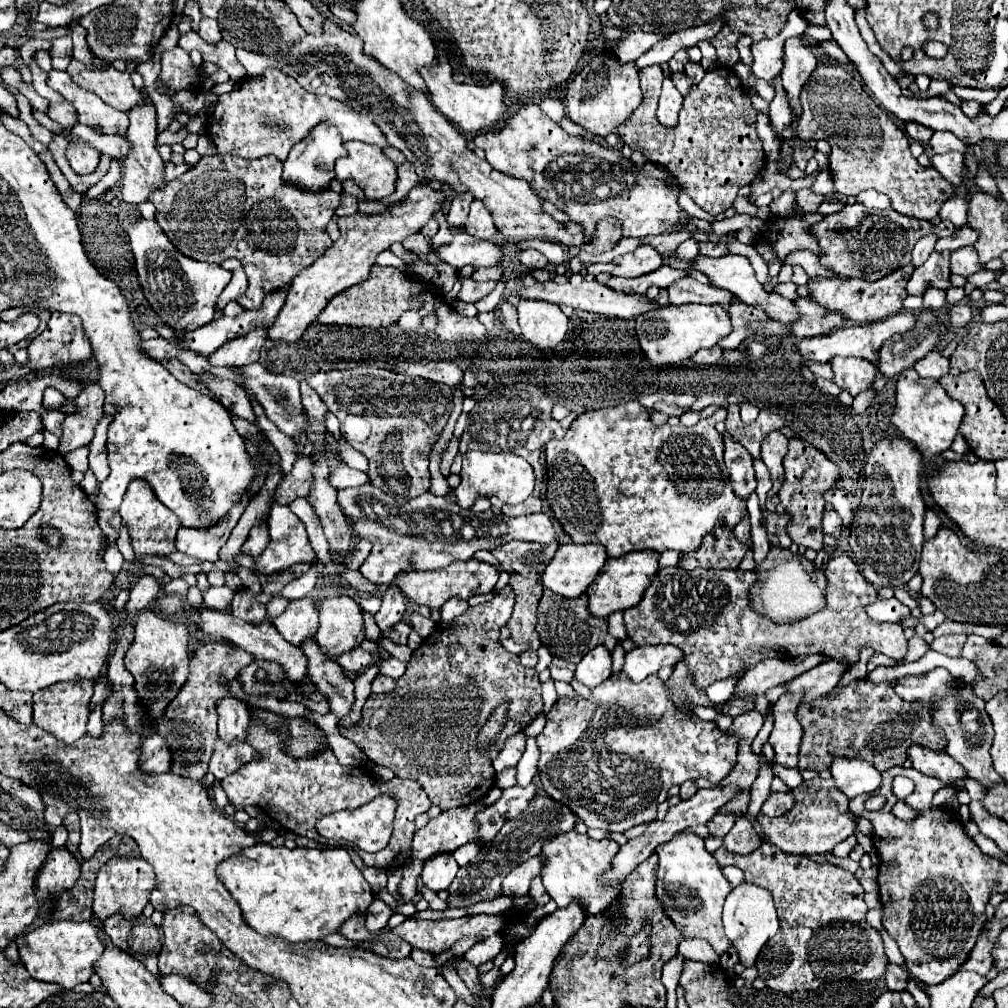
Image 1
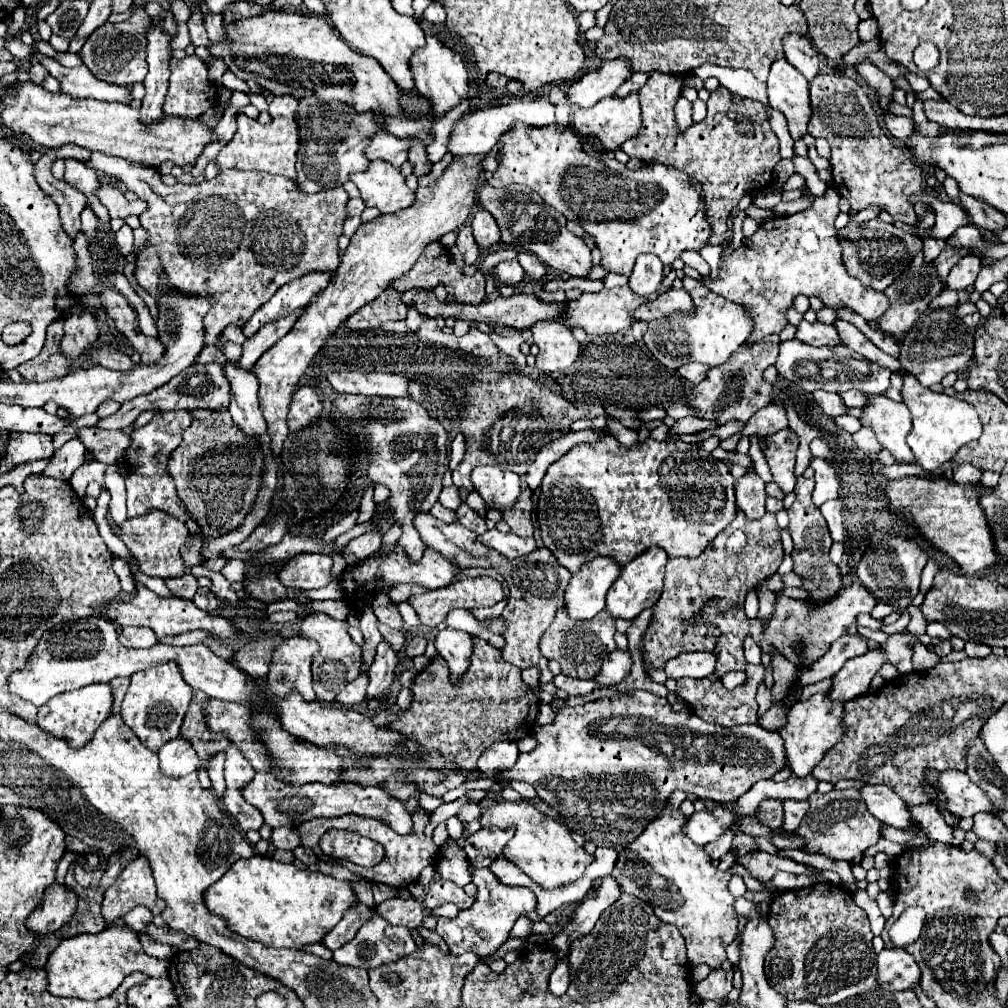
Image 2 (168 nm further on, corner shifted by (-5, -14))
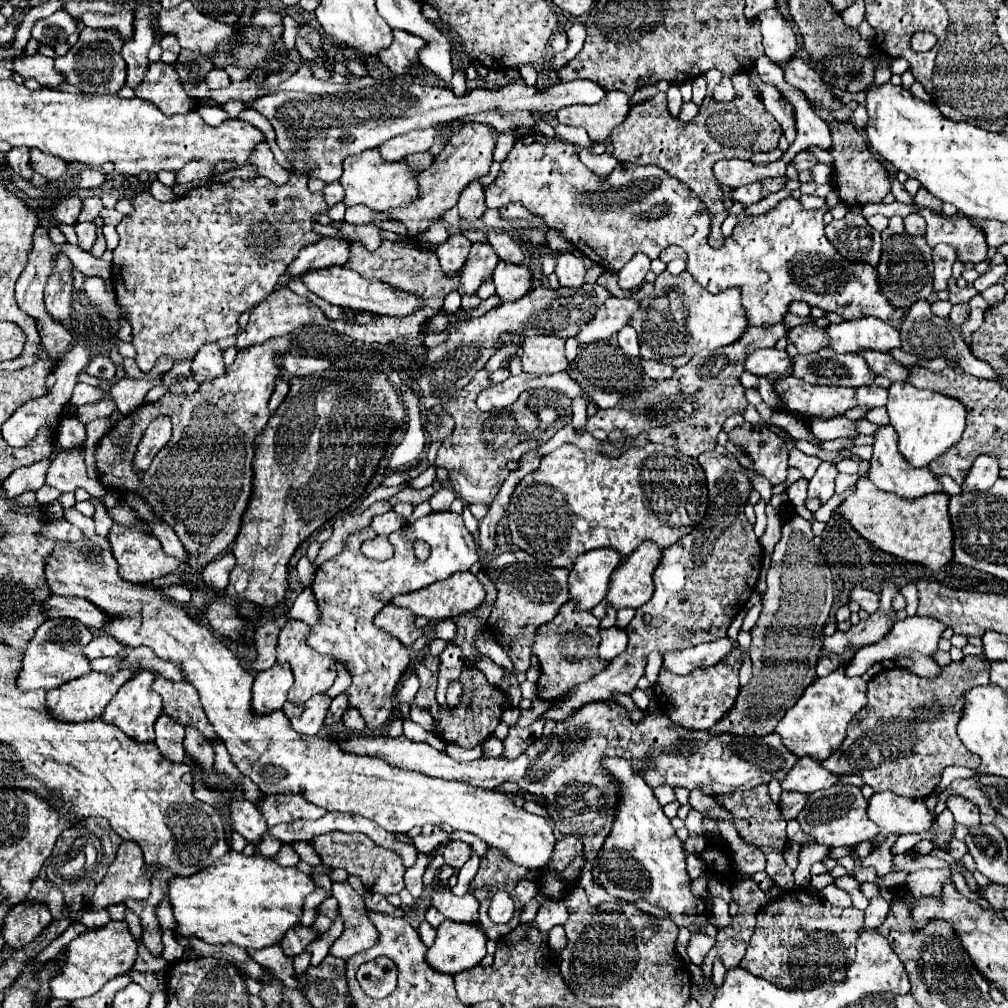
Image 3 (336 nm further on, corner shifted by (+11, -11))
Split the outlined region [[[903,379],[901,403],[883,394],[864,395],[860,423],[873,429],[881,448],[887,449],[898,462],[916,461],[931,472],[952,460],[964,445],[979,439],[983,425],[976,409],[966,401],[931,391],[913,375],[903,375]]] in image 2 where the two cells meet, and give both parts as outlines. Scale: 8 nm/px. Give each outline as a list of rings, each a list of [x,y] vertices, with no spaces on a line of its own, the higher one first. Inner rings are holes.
[[[903,375],[903,379],[902,402],[908,407],[912,418],[912,428],[907,435],[908,447],[912,449],[914,461],[931,472],[952,460],[964,445],[979,439],[983,425],[976,409],[966,401],[931,391],[913,375]]]
[[[865,394],[864,402],[859,418],[862,426],[871,427],[881,448],[887,449],[898,462],[912,463],[915,458],[907,441],[912,428],[908,407],[883,394]]]

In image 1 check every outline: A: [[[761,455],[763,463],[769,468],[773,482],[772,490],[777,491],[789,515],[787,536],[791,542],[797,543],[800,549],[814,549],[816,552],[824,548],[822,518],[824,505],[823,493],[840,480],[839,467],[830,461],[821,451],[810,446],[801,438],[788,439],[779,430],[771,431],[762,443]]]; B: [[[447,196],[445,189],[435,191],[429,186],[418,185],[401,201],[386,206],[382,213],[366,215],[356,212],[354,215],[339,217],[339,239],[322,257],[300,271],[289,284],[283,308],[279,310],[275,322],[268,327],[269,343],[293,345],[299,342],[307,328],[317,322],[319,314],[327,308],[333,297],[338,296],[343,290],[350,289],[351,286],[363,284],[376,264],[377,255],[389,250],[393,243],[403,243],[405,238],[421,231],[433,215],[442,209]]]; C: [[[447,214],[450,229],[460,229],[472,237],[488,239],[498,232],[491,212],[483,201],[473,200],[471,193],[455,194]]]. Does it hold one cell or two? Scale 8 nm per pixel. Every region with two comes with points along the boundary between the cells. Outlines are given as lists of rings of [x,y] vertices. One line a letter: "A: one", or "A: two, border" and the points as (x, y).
A: two, border (790, 439), (782, 460), (784, 480), (777, 491)
B: one
C: two, border (474, 200), (469, 206), (464, 229)

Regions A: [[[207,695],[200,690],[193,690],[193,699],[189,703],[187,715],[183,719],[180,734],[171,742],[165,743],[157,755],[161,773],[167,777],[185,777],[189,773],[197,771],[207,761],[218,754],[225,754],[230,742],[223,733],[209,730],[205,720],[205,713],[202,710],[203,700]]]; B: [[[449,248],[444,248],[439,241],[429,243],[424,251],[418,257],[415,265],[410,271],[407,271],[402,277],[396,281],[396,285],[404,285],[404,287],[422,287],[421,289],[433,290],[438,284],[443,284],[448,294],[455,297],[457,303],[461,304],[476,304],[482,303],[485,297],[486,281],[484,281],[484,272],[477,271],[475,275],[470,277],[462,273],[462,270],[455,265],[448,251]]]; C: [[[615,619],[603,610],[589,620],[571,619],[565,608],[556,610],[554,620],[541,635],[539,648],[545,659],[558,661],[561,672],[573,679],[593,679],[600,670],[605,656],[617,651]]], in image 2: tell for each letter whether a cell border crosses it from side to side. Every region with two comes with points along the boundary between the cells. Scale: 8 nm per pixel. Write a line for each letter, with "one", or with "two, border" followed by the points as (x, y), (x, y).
A: two, border (179, 736), (185, 738), (191, 744), (198, 760), (202, 764)
B: one
C: one

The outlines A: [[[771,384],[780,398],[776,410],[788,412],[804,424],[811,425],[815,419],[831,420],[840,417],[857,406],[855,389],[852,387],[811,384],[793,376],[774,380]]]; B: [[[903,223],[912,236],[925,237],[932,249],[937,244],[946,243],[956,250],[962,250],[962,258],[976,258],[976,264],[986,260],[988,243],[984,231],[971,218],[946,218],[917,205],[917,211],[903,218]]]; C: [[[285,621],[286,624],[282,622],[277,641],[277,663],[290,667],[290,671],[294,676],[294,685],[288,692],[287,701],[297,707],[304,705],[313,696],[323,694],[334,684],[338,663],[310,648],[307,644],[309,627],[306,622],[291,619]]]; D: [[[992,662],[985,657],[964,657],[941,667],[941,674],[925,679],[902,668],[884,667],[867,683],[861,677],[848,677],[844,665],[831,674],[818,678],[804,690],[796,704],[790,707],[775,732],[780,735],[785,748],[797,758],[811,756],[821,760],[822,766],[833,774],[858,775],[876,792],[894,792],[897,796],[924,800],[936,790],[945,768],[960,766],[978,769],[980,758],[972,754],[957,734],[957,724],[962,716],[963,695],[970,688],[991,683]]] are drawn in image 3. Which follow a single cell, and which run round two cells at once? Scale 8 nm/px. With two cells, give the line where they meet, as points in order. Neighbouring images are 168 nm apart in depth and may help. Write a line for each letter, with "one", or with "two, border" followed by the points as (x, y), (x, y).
A: one
B: two, border (915, 212), (923, 217), (925, 236)
C: one
D: two, border (867, 683), (866, 703), (847, 724), (841, 744), (821, 761)

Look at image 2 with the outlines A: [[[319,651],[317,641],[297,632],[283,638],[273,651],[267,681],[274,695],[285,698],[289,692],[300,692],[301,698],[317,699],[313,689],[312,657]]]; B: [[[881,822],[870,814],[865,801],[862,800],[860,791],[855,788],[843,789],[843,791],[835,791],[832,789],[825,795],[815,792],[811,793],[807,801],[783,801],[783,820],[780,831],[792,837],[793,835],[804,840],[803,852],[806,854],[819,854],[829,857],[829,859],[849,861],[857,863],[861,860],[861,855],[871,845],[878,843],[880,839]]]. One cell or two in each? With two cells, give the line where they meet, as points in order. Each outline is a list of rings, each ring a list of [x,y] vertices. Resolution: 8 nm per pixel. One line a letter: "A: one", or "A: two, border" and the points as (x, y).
A: one
B: two, border (807, 801), (808, 807), (799, 825), (792, 831), (784, 833)

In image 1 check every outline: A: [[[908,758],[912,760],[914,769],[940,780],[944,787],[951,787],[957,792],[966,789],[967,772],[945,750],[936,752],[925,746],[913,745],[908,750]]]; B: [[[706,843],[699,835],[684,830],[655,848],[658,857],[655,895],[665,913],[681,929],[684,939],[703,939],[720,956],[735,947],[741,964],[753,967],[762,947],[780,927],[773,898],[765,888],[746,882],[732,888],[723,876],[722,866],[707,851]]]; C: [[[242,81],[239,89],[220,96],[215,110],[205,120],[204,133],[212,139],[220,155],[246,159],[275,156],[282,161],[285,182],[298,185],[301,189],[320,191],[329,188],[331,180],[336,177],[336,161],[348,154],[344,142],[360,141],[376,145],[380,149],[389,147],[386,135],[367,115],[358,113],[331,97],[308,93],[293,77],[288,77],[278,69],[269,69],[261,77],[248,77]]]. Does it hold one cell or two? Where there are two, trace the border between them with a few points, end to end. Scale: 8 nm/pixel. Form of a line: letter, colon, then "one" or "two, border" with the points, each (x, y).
A: one
B: two, border (732, 888), (724, 898), (721, 912), (723, 934), (732, 945)
C: two, border (344, 141), (332, 124), (326, 120), (320, 121), (290, 149), (283, 162)

